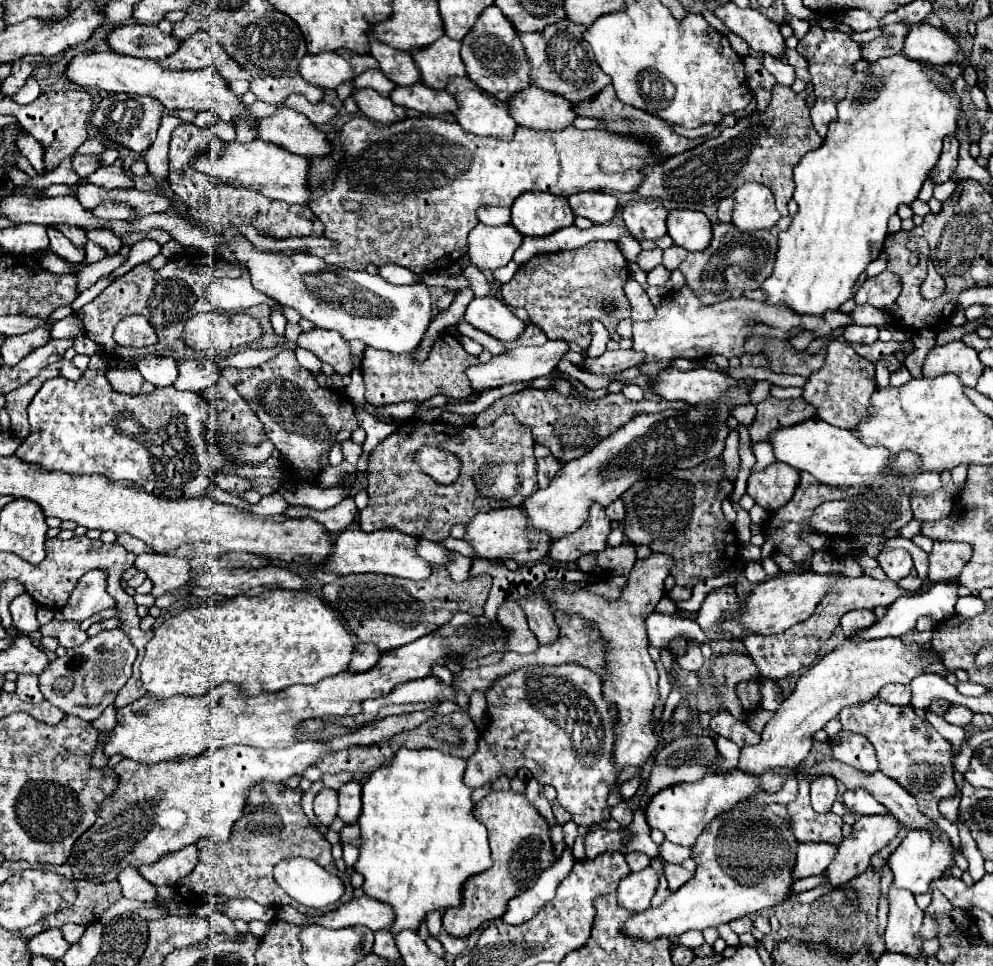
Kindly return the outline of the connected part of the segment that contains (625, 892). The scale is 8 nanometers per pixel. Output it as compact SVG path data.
M647 867L645 871L631 873L619 883L617 889L619 903L633 913L649 909L651 897L657 891L657 883L659 883L659 871L655 867Z

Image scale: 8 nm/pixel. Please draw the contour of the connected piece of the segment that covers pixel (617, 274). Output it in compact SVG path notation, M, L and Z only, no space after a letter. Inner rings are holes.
M591 241L573 251L533 255L517 269L509 283L501 285L501 295L509 307L527 309L531 321L545 331L547 339L567 339L569 343L587 349L591 343L591 321L603 321L611 339L619 341L617 325L631 317L631 305L623 293L629 275L629 263L617 243ZM605 299L619 305L613 315L607 315L601 309Z

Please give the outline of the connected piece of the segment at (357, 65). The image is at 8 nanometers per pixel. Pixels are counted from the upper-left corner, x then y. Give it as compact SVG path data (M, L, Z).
M339 49L337 51L343 59L347 59L351 63L351 67L355 69L355 77L361 75L363 71L369 71L369 69L379 69L379 63L377 59L373 59L371 55L357 55L353 51L347 51L347 49Z

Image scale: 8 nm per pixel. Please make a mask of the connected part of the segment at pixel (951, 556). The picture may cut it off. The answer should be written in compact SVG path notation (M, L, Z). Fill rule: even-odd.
M935 541L933 551L929 553L929 579L941 581L959 577L965 563L971 559L973 547L967 543L949 543L949 541Z

